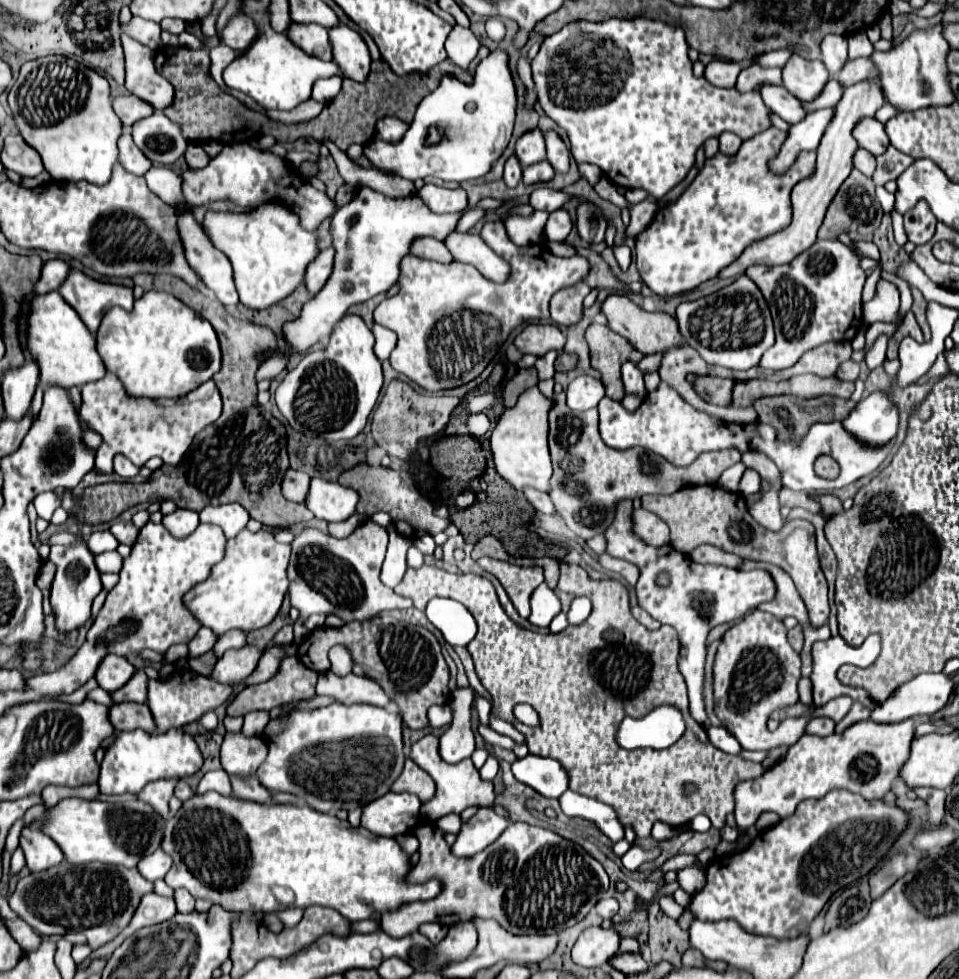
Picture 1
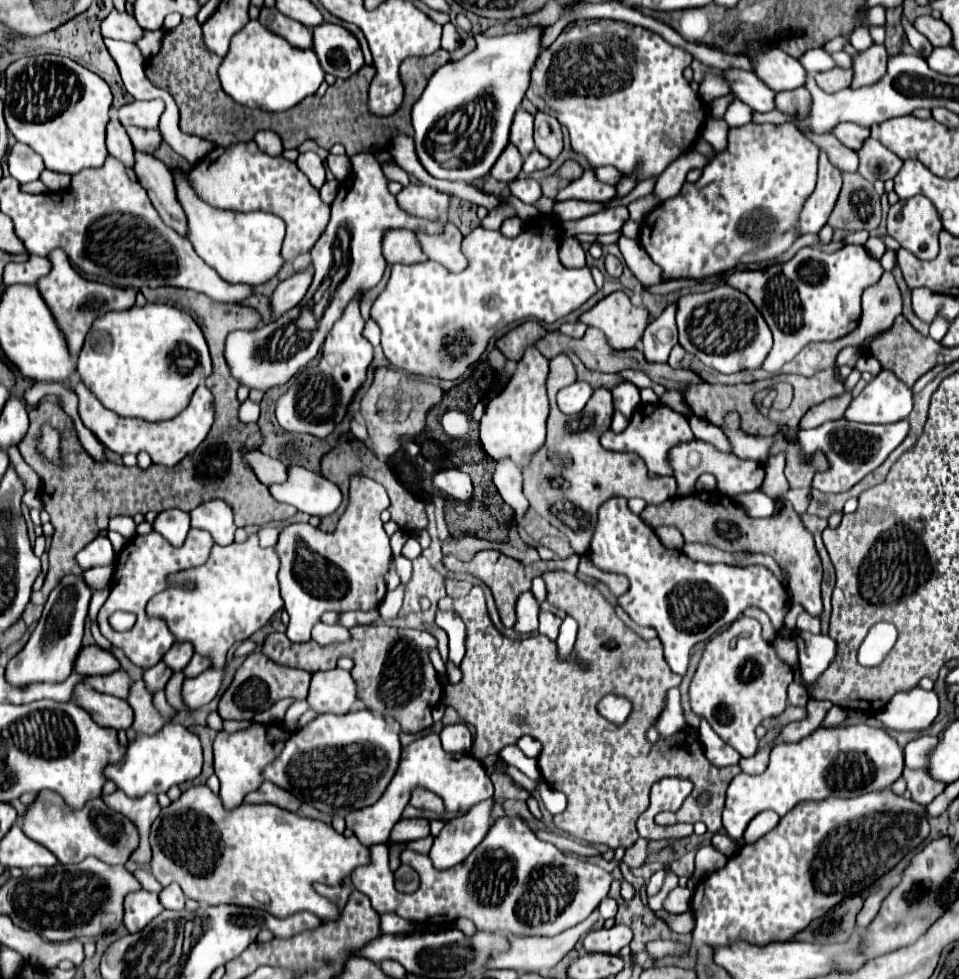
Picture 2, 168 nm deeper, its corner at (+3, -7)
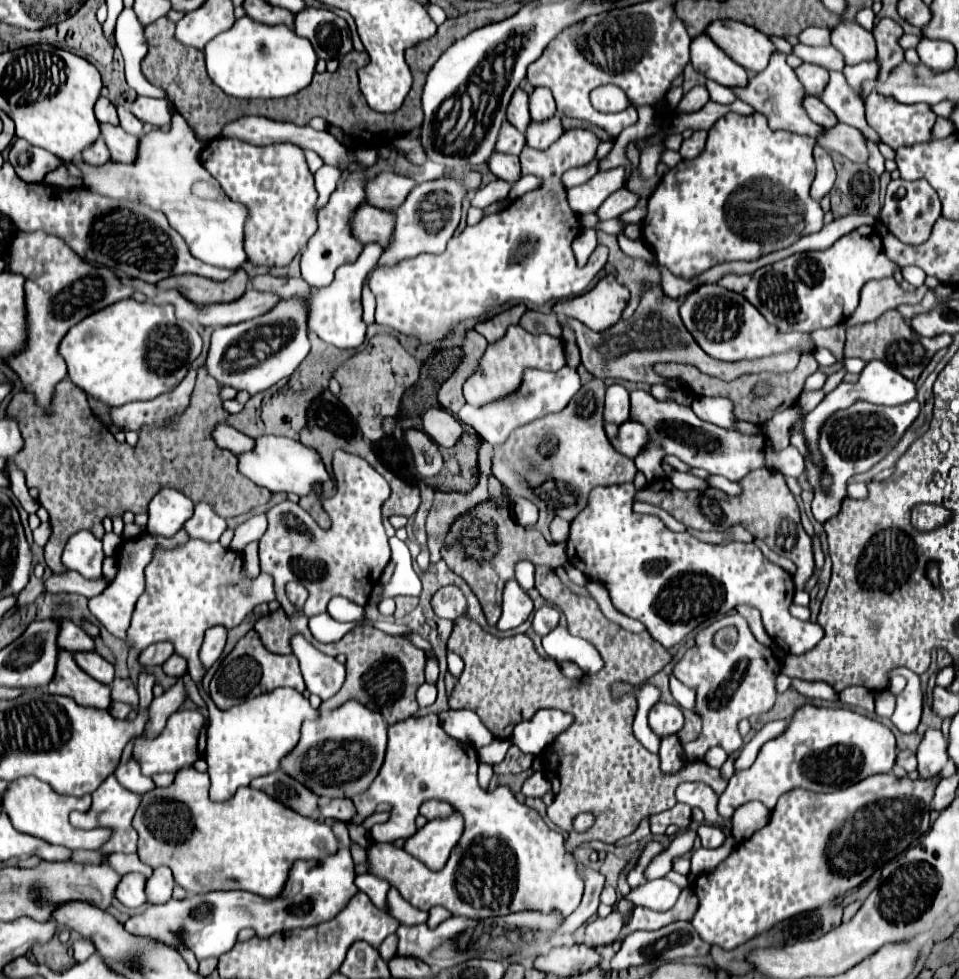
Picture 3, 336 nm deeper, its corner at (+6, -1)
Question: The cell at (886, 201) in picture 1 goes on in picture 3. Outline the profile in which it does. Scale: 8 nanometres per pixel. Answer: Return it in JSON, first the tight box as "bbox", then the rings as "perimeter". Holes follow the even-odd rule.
{"bbox":[867,139,885,175],"perimeter":[[[867,139],[867,149],[869,149],[869,161],[867,161],[867,165],[881,175],[881,173],[885,171],[885,167],[883,167],[883,161],[885,161],[885,159],[883,159],[883,155],[879,153],[877,145],[875,145],[873,141],[869,141],[869,139]]]}

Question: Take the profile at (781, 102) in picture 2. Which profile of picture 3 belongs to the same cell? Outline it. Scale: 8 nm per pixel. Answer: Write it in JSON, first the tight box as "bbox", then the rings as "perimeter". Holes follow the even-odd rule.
{"bbox":[731,51,819,137],"perimeter":[[[775,51],[769,59],[769,65],[757,73],[755,77],[751,75],[745,87],[731,87],[731,91],[735,93],[737,99],[745,101],[747,105],[751,105],[755,111],[763,113],[769,121],[771,129],[785,129],[785,131],[793,131],[793,133],[801,133],[801,135],[809,135],[809,137],[817,137],[819,135],[819,125],[813,123],[809,119],[809,115],[801,109],[801,95],[805,95],[805,91],[801,89],[801,83],[797,81],[797,75],[793,73],[793,69],[787,65],[785,61],[785,53]]]}

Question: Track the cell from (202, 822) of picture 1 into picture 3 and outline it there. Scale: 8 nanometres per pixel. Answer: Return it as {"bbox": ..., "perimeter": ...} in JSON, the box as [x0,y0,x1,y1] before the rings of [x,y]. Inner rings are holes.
{"bbox":[133,767,339,897],"perimeter":[[[183,767],[175,773],[175,781],[169,787],[155,787],[141,795],[141,805],[133,817],[133,827],[139,833],[137,855],[143,863],[153,869],[167,865],[173,871],[173,879],[189,893],[209,893],[209,891],[229,891],[243,889],[261,897],[277,897],[285,885],[285,877],[297,859],[325,859],[339,849],[339,843],[329,825],[309,821],[285,805],[273,801],[269,795],[253,789],[241,787],[235,795],[223,803],[213,803],[209,799],[209,777],[193,767]]]}

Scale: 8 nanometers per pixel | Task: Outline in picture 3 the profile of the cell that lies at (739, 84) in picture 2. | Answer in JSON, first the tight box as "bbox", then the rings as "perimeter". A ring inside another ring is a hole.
{"bbox":[689,35,749,87],"perimeter":[[[697,35],[691,39],[689,45],[691,51],[691,65],[695,71],[705,75],[707,79],[713,79],[725,87],[733,85],[745,85],[749,79],[749,73],[737,65],[729,55],[725,55],[707,35]]]}

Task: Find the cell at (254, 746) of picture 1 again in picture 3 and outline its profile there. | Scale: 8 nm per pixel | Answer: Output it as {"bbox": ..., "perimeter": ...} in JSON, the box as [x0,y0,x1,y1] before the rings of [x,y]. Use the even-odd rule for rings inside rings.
{"bbox":[205,687,319,801],"perimeter":[[[279,687],[271,693],[261,693],[251,701],[221,711],[213,701],[209,705],[209,727],[205,761],[211,779],[211,801],[227,801],[239,787],[249,785],[255,777],[273,773],[279,769],[281,759],[291,753],[299,741],[299,729],[305,719],[317,719],[319,713],[309,705],[309,699],[295,689]]]}

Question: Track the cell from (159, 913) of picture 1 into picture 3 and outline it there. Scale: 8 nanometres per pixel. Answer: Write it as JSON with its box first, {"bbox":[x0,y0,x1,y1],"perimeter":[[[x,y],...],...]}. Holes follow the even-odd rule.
{"bbox":[115,873,147,909],"perimeter":[[[125,873],[121,877],[117,889],[115,889],[115,897],[131,909],[141,907],[147,901],[147,897],[145,897],[145,877],[141,873]]]}

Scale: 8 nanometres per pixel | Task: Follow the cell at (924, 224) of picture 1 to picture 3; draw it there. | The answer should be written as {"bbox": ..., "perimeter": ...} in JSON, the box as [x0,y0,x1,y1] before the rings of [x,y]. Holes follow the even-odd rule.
{"bbox":[881,179,941,245],"perimeter":[[[895,179],[887,187],[885,203],[881,209],[881,223],[903,243],[909,245],[919,245],[921,241],[929,239],[933,223],[941,217],[941,201],[935,193],[935,189],[925,181],[925,179],[915,179],[915,181],[905,181],[905,179]]]}

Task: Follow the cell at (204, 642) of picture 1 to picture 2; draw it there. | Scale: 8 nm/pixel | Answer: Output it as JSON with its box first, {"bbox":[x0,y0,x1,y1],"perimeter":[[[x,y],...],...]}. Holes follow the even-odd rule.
{"bbox":[164,643,194,671],"perimeter":[[[176,643],[176,647],[172,647],[164,655],[164,663],[168,663],[168,667],[172,667],[172,671],[182,671],[190,663],[192,655],[194,655],[192,643]]]}

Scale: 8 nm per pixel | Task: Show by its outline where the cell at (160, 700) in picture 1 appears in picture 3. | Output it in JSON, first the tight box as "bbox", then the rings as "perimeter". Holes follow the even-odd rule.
{"bbox":[111,679,137,709],"perimeter":[[[113,679],[111,687],[111,699],[113,701],[125,701],[131,703],[137,709],[137,689],[129,679]]]}

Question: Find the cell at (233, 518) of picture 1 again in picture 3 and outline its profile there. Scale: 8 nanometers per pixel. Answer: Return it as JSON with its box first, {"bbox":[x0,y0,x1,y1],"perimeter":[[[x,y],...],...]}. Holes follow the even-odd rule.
{"bbox":[183,503,227,543],"perimeter":[[[197,503],[193,517],[185,521],[183,529],[187,531],[191,539],[201,539],[201,541],[211,543],[211,541],[219,541],[227,525],[225,525],[225,519],[219,517],[211,505]]]}

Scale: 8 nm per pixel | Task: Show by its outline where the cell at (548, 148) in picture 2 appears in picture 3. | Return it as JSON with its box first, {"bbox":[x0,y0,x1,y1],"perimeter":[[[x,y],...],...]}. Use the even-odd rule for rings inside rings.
{"bbox":[529,87,555,121],"perimeter":[[[537,87],[531,95],[529,95],[529,111],[531,117],[535,121],[543,121],[543,117],[553,117],[555,109],[555,101],[553,95],[547,87]]]}

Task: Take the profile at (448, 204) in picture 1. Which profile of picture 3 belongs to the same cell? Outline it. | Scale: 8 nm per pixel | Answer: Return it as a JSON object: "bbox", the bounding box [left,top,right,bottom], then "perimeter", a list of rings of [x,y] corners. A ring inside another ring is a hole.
{"bbox":[365,171,417,209],"perimeter":[[[381,171],[375,179],[365,183],[365,199],[369,201],[369,205],[375,205],[379,209],[397,209],[397,205],[405,201],[413,185],[417,185],[413,179]]]}

